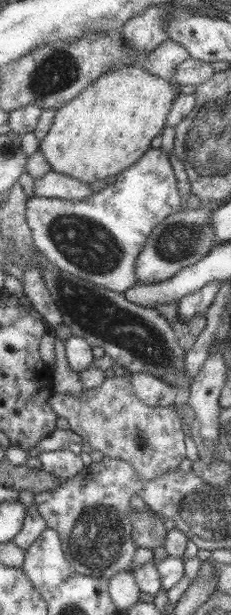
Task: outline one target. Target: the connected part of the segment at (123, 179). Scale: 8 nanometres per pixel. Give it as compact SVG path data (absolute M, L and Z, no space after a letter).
M150 147L142 153L142 156L140 156L132 166L126 167L122 172L116 174L113 179L107 181L106 185L104 185L104 189L94 191L94 193L90 193L90 195L84 197L82 200L66 200L56 197L46 198L36 195L28 197L25 203L25 220L31 235L32 246L34 246L55 269L70 274L72 277L82 278L95 286L102 286L113 292L124 293L128 288L131 288L135 284L134 264L136 263L136 256L142 251L154 226L157 226L162 220L166 220L170 214L180 211L180 206L182 204L181 200L181 194L178 191L178 186L176 186L176 178L174 177L174 173L172 173L172 166L168 161L166 152L160 148Z

